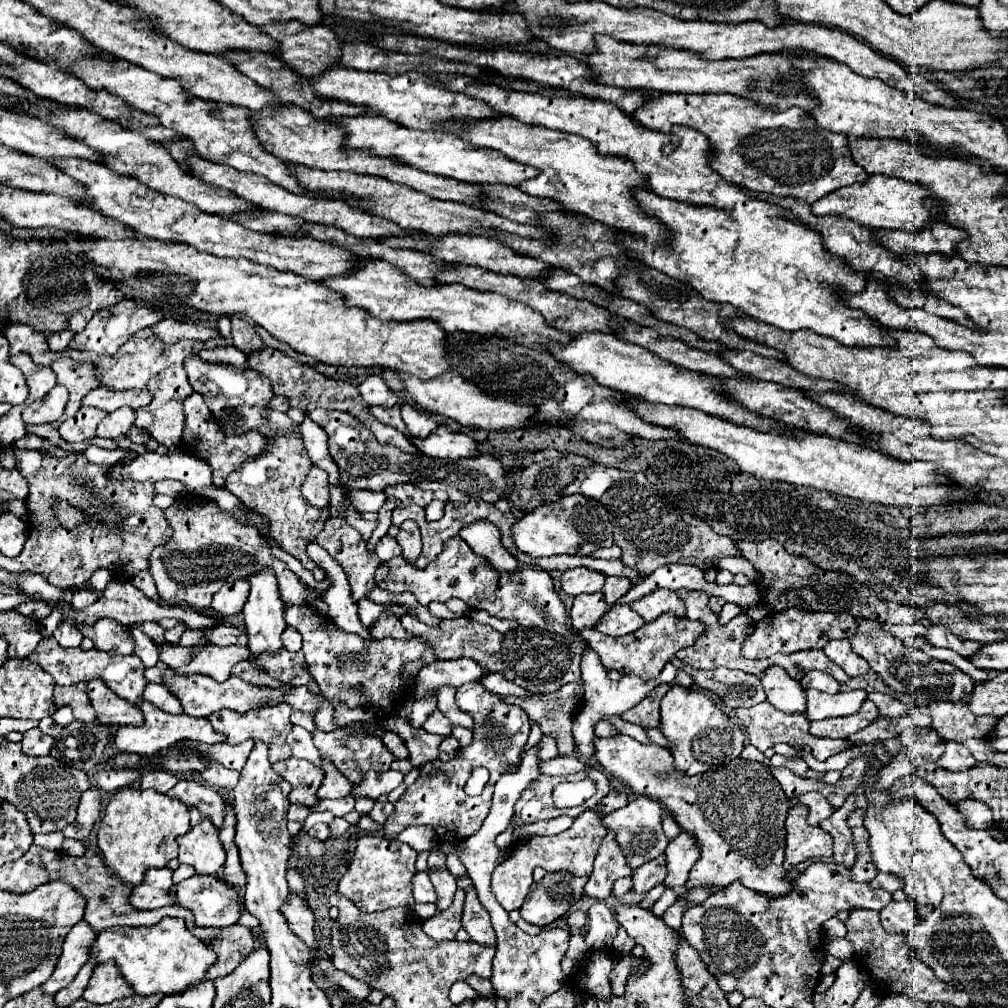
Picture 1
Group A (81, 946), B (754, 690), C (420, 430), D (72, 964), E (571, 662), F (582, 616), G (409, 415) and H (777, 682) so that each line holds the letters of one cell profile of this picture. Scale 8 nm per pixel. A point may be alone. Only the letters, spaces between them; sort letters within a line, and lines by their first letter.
A D
B
C G
E
F
H

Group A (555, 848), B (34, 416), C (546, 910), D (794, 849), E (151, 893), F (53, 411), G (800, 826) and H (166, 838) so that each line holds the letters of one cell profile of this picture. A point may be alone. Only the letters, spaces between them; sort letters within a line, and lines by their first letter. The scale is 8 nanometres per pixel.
A
B F
C
D G
E
H

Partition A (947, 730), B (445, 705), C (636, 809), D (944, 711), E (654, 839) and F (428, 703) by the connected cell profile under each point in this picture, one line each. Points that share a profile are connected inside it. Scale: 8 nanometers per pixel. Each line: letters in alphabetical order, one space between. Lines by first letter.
A D
B
C E
F

